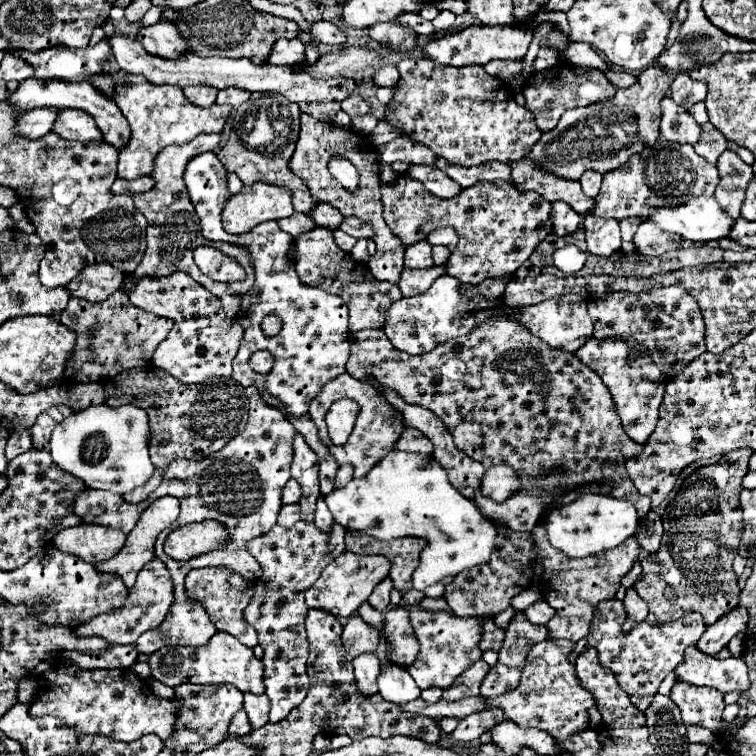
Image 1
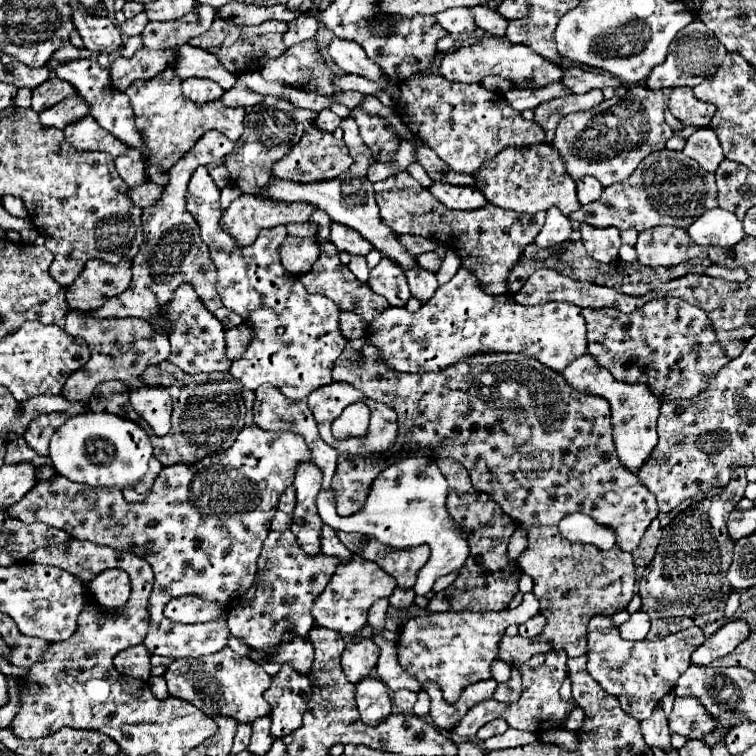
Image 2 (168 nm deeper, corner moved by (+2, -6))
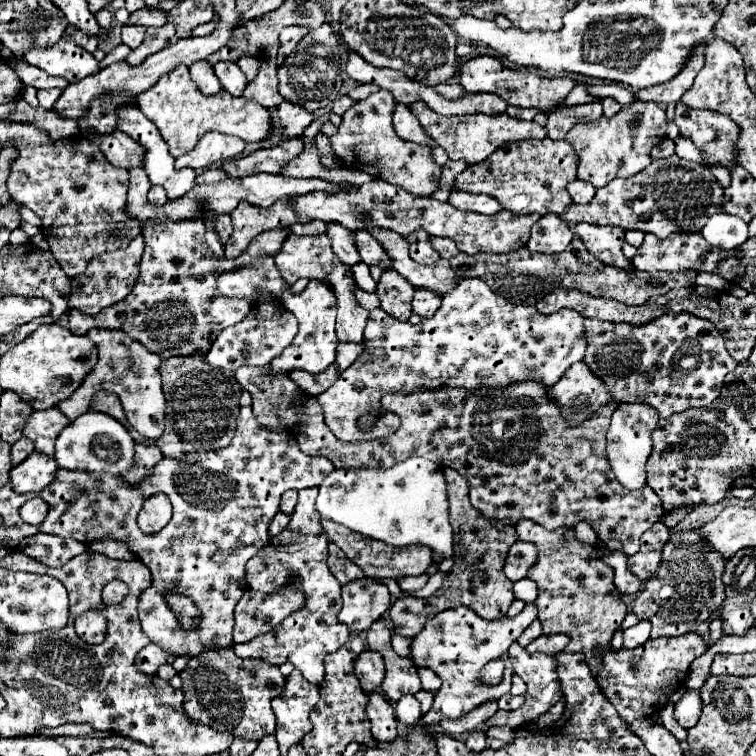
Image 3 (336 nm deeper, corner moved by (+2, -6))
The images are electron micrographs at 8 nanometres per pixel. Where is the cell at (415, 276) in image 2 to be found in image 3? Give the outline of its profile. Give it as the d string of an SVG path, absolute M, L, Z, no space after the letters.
M423 287L415 289L415 297L413 297L413 311L419 317L431 317L441 303L441 295L435 295L435 291L427 291Z

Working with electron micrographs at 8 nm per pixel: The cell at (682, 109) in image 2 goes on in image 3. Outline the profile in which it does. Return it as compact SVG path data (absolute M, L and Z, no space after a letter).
M679 101L673 121L679 127L679 133L695 141L695 145L707 155L707 159L711 159L713 163L723 163L729 169L735 167L731 147L735 145L739 127L735 127L731 119L711 109L691 109Z

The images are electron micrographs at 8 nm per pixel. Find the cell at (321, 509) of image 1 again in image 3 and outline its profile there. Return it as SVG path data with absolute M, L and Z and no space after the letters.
M329 543L329 559L327 559L327 565L331 569L331 573L337 577L337 581L343 585L343 583L349 583L351 579L361 579L365 577L363 571L341 551L339 545L335 543Z

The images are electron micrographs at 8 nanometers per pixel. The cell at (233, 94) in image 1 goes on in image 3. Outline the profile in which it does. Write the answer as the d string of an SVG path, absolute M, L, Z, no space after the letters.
M275 61L261 63L259 75L245 87L243 99L259 103L263 107L277 107L283 101L283 97L277 91L277 65L275 65Z

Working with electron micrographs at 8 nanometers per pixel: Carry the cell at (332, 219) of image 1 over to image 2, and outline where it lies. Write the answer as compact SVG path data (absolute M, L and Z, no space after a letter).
M339 223L331 225L331 239L339 251L345 251L349 255L363 255L365 257L373 249L371 243L367 243L367 239L363 239L355 229L343 227Z

